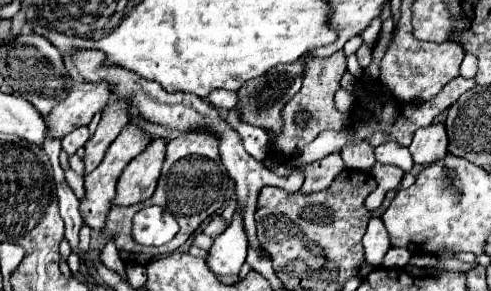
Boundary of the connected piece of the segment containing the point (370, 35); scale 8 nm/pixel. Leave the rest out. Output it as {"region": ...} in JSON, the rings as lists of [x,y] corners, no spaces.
{"region":[[[375,18],[375,20],[373,20],[373,24],[369,24],[369,30],[361,32],[361,38],[363,38],[363,42],[365,42],[365,44],[369,44],[369,46],[371,46],[373,42],[377,42],[379,32],[381,32],[381,20],[379,20],[379,18]]]}

